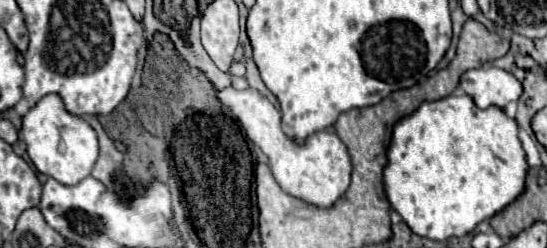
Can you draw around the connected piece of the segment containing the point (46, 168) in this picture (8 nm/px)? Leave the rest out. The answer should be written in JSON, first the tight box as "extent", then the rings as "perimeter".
{"extent":[23,94,99,186],"perimeter":[[[47,94],[23,118],[23,140],[27,155],[37,172],[55,178],[65,186],[75,186],[87,178],[97,162],[99,144],[95,130],[81,118],[69,114],[57,94]]]}

